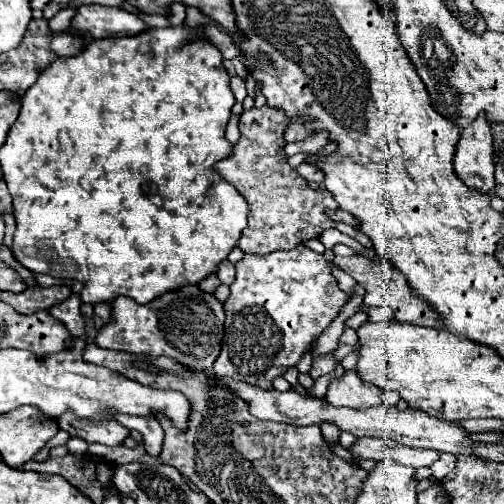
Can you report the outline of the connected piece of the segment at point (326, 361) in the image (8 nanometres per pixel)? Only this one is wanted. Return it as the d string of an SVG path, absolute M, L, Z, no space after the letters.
M327 354L327 356L321 356L321 358L315 358L313 360L313 368L311 368L311 378L319 378L319 376L323 376L323 374L329 374L329 372L333 372L333 368L335 368L335 362L333 362L333 356L331 354Z

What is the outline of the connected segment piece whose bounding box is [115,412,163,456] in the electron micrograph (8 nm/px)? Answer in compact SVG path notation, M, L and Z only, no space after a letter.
M117 412L115 414L115 420L119 424L123 424L125 428L129 430L137 430L141 436L143 436L143 446L147 450L147 454L151 456L159 456L161 452L161 444L163 444L163 428L159 426L159 422L155 420L155 416L145 416L145 418L139 418L139 416L131 416L131 414L121 414Z

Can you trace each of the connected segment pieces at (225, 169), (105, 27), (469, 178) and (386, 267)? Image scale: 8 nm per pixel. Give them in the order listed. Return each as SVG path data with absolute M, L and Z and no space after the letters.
M269 106L251 108L241 114L239 130L241 138L235 150L225 160L217 162L215 170L231 182L239 194L249 202L249 226L243 230L237 246L247 254L269 254L275 250L291 250L303 240L319 238L323 230L331 228L333 222L327 218L325 208L337 206L327 188L311 190L307 180L301 178L289 164L287 156L279 154L279 146L285 146L283 130L287 118L283 110Z
M89 4L79 6L73 20L71 30L77 34L91 34L93 38L115 38L115 36L133 36L145 30L145 22L123 8Z
M479 114L473 124L461 130L457 152L453 160L455 172L471 188L491 192L495 188L493 178L493 136L491 124L485 114Z
M355 254L355 256L335 256L333 260L341 270L345 270L349 276L355 278L355 282L359 286L365 288L365 300L363 306L371 308L371 306L389 306L395 312L395 320L399 322L409 322L409 324L417 324L417 326L441 326L439 316L421 302L421 298L415 298L415 294L411 292L407 280L403 278L403 274L391 266L389 262L383 260L369 260L363 254Z

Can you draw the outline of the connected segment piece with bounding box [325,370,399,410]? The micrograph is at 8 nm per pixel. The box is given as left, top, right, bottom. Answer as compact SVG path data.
M345 372L341 378L335 378L329 384L325 400L335 408L353 408L367 410L373 406L395 406L399 402L399 394L391 394L391 390L383 390L375 384L361 382L357 372Z

